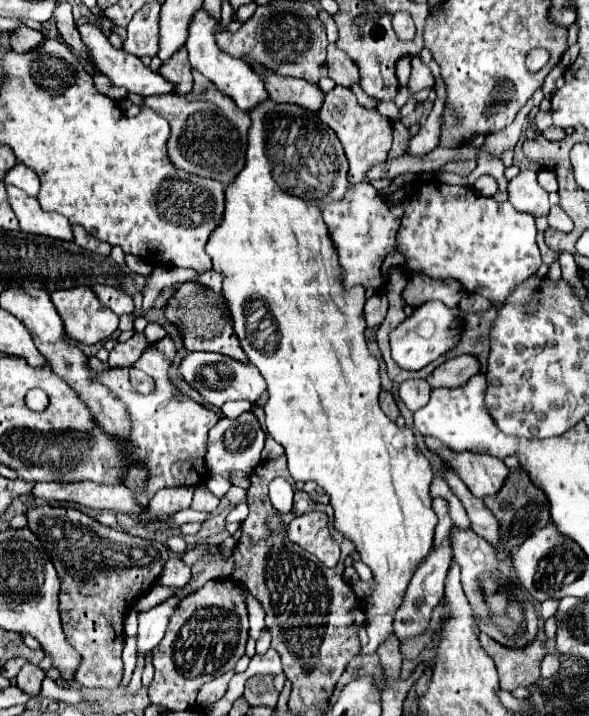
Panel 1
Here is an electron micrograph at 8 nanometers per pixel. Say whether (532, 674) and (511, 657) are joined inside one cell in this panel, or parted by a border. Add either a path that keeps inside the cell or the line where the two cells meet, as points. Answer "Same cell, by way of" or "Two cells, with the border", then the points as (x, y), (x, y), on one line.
Same cell, by way of (524, 663)

